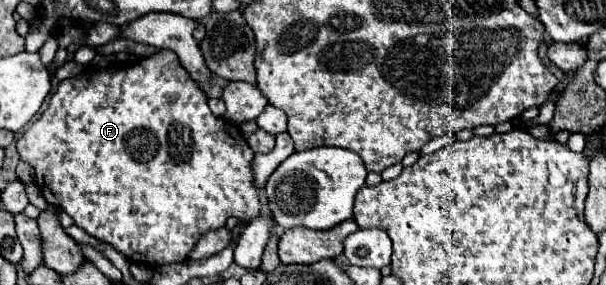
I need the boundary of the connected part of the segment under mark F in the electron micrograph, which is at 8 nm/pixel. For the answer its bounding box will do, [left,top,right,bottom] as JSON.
[17,50,259,266]

